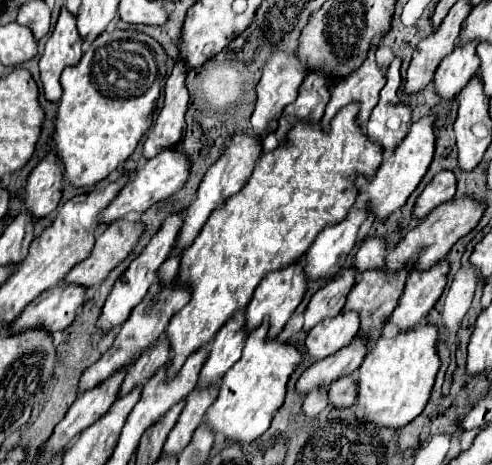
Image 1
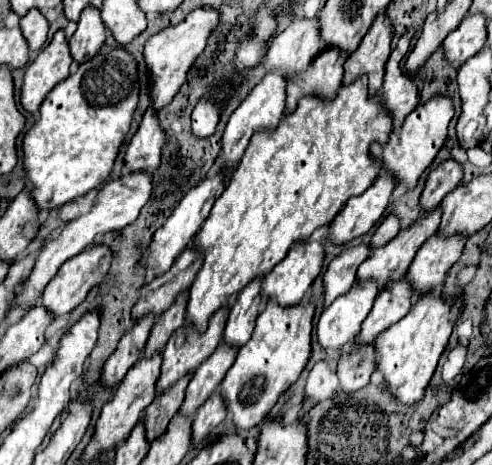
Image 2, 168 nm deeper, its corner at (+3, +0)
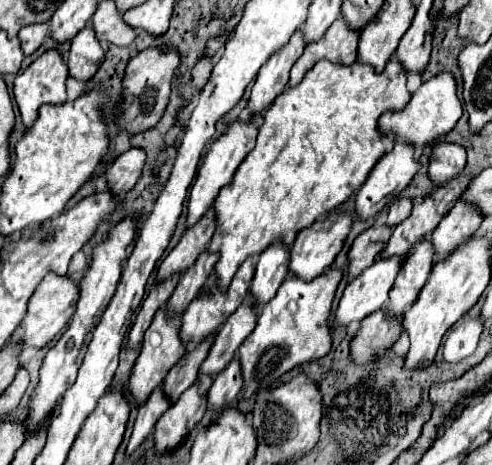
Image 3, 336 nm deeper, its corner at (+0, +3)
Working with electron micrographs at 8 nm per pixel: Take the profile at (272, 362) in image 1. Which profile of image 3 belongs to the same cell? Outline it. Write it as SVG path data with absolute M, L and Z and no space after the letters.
M335 267L327 269L323 275L309 283L295 275L289 275L279 287L277 295L261 307L257 327L239 347L243 387L247 387L245 397L255 395L261 383L267 383L265 379L279 379L295 365L315 361L329 353L331 349L329 313L341 277L343 271Z

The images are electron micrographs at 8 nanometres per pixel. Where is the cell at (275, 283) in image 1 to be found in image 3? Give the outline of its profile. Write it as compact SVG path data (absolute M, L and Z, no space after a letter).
M333 211L333 213L329 213L327 219L315 221L309 229L301 229L301 233L297 233L297 241L293 243L293 249L291 249L289 273L297 275L305 281L313 281L321 273L325 273L329 269L329 265L335 261L337 253L343 249L343 243L351 231L351 223L353 223L351 215Z

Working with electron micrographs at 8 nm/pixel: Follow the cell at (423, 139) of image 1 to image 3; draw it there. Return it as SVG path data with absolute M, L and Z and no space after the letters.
M443 71L435 77L431 77L429 81L421 83L421 87L413 93L413 97L405 105L405 109L395 111L395 113L385 113L379 119L379 129L383 133L393 133L395 139L399 139L399 141L407 141L415 147L425 147L431 141L449 133L455 127L455 123L459 121L461 113L463 113L463 107L457 97L457 85L455 85L453 73Z

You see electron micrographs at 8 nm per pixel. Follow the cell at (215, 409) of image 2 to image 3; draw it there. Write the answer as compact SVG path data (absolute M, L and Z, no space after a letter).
M237 355L233 357L231 365L227 365L213 381L211 389L209 389L209 403L215 409L223 409L225 405L229 405L229 401L233 401L237 397L237 393L241 391L241 363L237 361Z

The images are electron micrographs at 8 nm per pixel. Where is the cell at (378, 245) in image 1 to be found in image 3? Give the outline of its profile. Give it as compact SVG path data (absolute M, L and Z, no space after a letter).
M399 197L391 203L389 207L389 217L387 217L387 225L389 227L395 227L397 223L405 221L411 213L411 207L413 207L413 201L409 197Z

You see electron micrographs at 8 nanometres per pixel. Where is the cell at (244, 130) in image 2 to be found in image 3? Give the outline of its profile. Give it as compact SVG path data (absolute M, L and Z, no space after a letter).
M297 29L297 33L293 33L293 37L277 53L273 53L273 57L269 57L269 61L259 69L247 105L249 115L267 109L267 105L273 103L279 93L283 93L289 81L289 71L297 61L297 57L303 53L303 49L305 49L305 39L301 37L301 29Z

